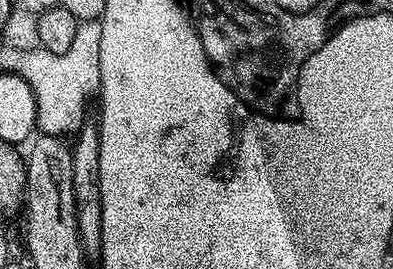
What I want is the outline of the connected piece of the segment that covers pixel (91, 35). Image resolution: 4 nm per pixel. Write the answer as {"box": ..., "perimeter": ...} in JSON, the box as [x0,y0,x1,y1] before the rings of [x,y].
{"box":[16,19,102,136],"perimeter":[[[100,19],[80,21],[76,28],[74,44],[66,54],[52,54],[42,48],[18,53],[16,73],[26,80],[36,100],[36,127],[42,135],[65,136],[76,133],[87,118],[87,96],[100,89],[99,47],[102,41]]]}

